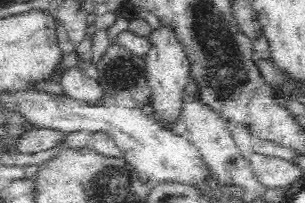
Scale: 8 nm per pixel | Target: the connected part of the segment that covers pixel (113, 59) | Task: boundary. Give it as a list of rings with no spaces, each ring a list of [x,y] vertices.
[[[113,43],[107,48],[97,68],[99,73],[97,81],[102,85],[104,92],[110,95],[112,103],[123,108],[143,108],[148,103],[149,86],[145,79],[143,58],[139,58],[119,44]]]

